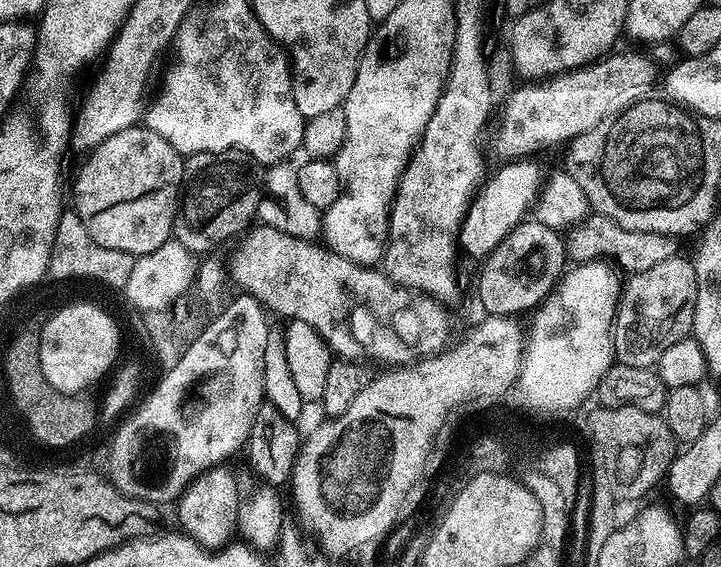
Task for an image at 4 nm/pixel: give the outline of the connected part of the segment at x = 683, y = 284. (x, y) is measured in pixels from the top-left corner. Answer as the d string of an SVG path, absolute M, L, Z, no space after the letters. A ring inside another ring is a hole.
M674 255L666 262L645 272L633 272L623 281L620 302L616 306L616 318L612 321L612 351L615 359L626 366L652 368L659 365L662 354L679 340L689 339L696 310L696 266L691 259L682 260Z

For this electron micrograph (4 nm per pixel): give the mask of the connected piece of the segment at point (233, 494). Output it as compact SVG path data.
M213 466L204 469L186 486L186 490L175 501L179 527L209 550L219 550L237 535L240 522L240 484L228 466Z

